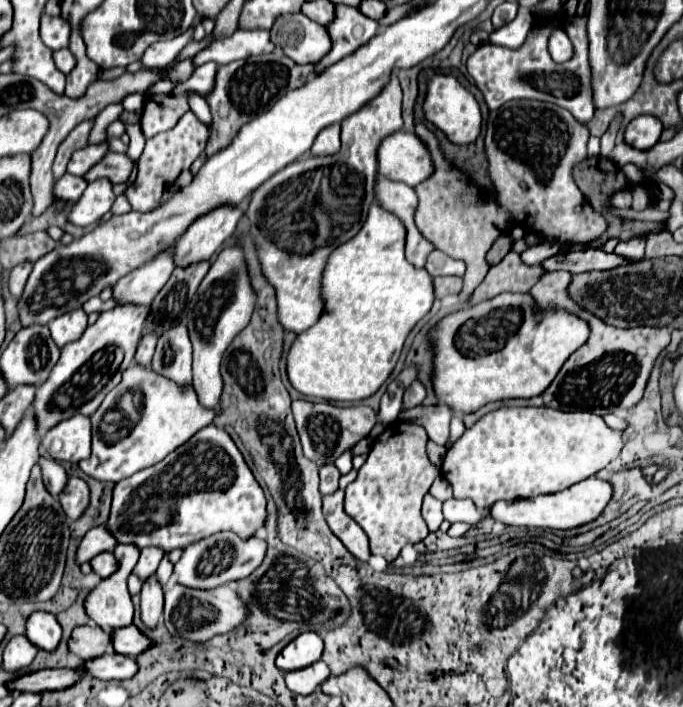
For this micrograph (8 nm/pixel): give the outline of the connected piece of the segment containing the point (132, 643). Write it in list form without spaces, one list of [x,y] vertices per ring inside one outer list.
[[[134,625],[112,631],[112,639],[114,639],[114,651],[122,653],[122,655],[130,655],[130,657],[138,657],[140,653],[152,649],[152,645],[154,645],[152,639],[148,639]]]

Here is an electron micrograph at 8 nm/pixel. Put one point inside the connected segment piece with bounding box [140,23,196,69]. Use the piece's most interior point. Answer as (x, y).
(164, 52)

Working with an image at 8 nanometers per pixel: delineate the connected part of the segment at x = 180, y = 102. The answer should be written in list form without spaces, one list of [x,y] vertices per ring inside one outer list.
[[[188,93],[184,95],[150,95],[146,97],[144,113],[142,113],[142,133],[146,139],[171,129],[177,121],[186,113]]]

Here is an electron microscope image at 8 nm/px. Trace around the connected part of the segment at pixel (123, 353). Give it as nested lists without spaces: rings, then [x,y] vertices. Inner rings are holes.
[[[118,305],[104,311],[94,325],[88,325],[84,335],[62,347],[62,355],[52,369],[48,381],[38,387],[32,407],[36,409],[40,433],[46,433],[58,421],[72,417],[82,411],[82,415],[92,415],[106,393],[120,383],[122,371],[134,361],[136,345],[150,307],[146,305]]]

